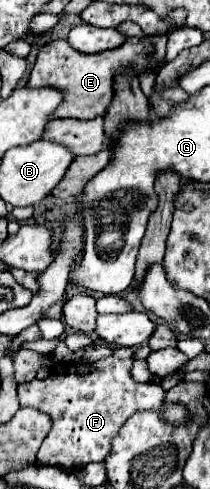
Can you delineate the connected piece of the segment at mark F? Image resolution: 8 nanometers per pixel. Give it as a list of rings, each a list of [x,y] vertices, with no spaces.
[[[115,349],[111,357],[95,361],[95,363],[57,363],[47,379],[35,379],[29,383],[19,385],[19,401],[21,407],[37,407],[45,413],[51,415],[53,427],[49,435],[45,437],[43,445],[37,451],[37,461],[43,465],[61,465],[65,469],[75,469],[93,461],[105,461],[105,455],[109,455],[111,447],[111,437],[121,429],[121,423],[129,419],[129,415],[137,411],[163,411],[163,417],[169,423],[183,423],[187,419],[187,411],[177,407],[177,405],[167,405],[165,403],[165,391],[159,385],[151,383],[137,383],[131,379],[131,369],[133,359],[131,359],[131,349]]]

